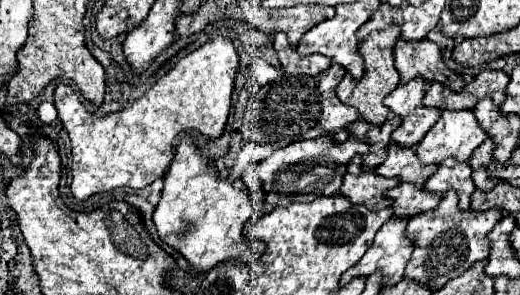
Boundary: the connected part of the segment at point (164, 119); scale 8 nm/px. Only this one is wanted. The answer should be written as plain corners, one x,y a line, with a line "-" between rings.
214,37
204,47
186,55
170,69
150,91
130,103
124,111
96,117
68,85
58,85
54,105
72,143
72,193
86,201
96,193
120,187
144,189
166,175
174,157
174,141
180,133
200,133
206,139
218,139
230,113
238,53
230,39

